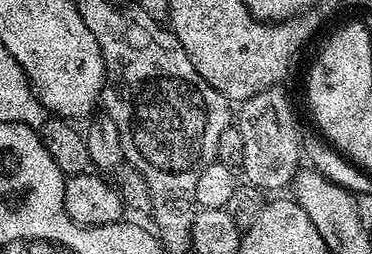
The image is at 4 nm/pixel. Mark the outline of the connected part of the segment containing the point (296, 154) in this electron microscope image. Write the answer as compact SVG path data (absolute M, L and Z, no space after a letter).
M272 86L255 96L251 96L246 102L240 103L241 115L236 115L235 125L243 136L243 164L239 167L240 173L245 173L244 181L248 185L256 186L262 192L269 190L281 190L290 185L302 169L303 163L303 135L297 118L293 115L293 106L289 98L284 94L281 86Z

